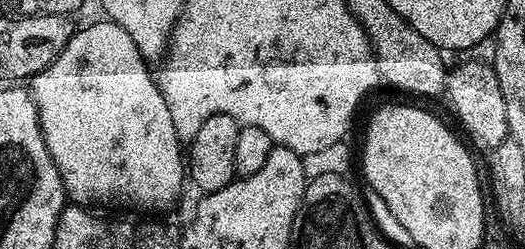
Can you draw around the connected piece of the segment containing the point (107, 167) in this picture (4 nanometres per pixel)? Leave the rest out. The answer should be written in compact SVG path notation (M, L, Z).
M109 19L95 21L84 29L76 28L72 32L69 43L57 59L49 67L45 67L40 73L30 78L29 88L31 97L35 100L35 106L39 112L39 122L43 138L47 144L49 155L57 167L57 171L63 180L63 189L67 192L68 202L84 207L99 207L95 205L128 205L131 209L167 209L179 197L179 192L185 185L185 153L181 148L181 142L177 135L177 127L173 127L173 118L169 115L169 107L165 103L163 93L159 90L158 80L150 73L148 62L137 51L137 43L133 43L133 35L125 31L117 23Z

